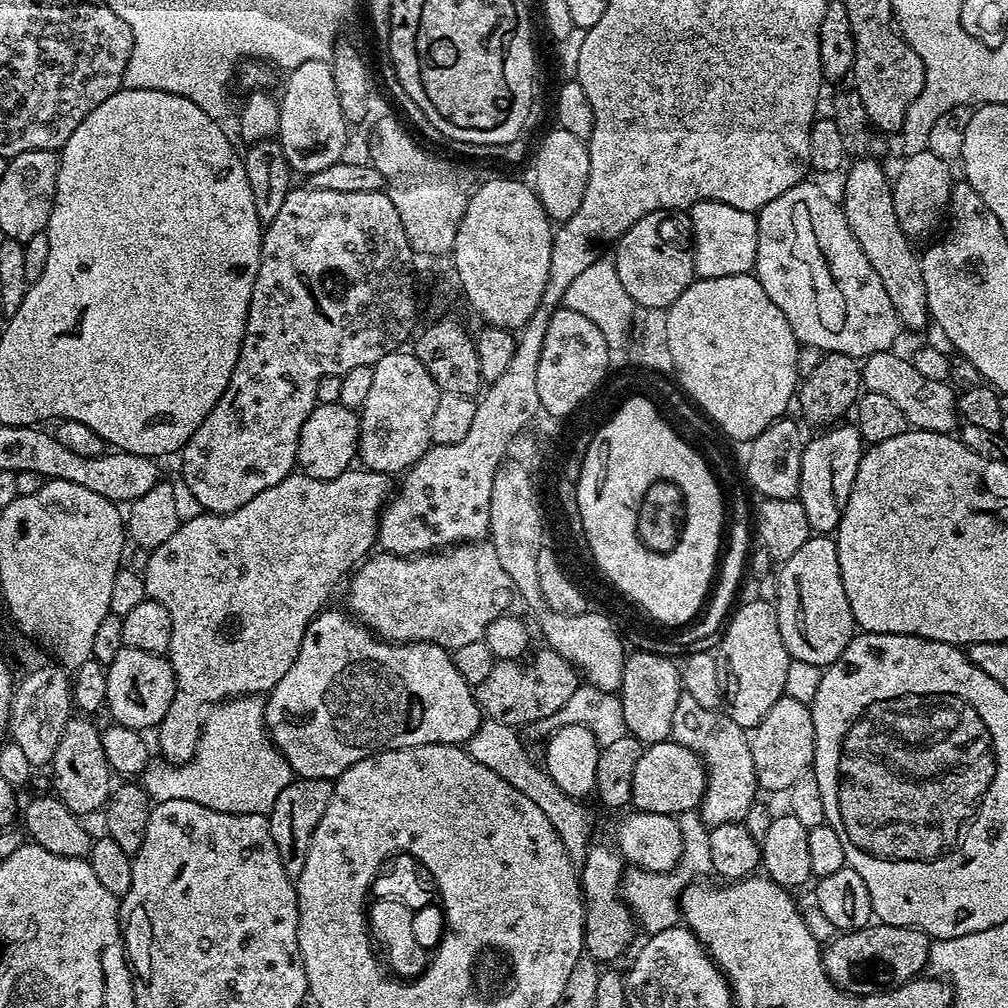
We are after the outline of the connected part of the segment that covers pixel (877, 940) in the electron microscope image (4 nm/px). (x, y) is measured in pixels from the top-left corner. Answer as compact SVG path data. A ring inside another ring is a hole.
M876 922L866 928L841 931L832 940L827 941L822 948L824 969L828 977L837 986L857 996L866 996L877 991L878 986L881 989L888 990L893 986L906 984L909 980L917 979L923 973L920 971L925 971L928 968L928 955L931 945L932 940L920 928L903 928L902 926L890 926ZM868 972L872 972L873 981L864 980L867 978Z

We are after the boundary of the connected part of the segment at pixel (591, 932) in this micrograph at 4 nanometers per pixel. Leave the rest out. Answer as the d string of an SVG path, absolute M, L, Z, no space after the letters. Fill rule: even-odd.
M593 843L583 853L584 868L579 869L580 890L584 893L584 952L597 962L616 960L632 944L634 917L622 895L626 864L612 848Z

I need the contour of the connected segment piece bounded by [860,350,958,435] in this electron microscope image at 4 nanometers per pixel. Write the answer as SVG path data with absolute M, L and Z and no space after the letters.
M895 351L875 352L873 356L863 357L860 370L860 379L863 387L869 392L877 392L897 403L898 410L906 416L909 427L917 431L936 432L944 435L953 433L958 426L958 413L956 411L957 393L953 385L948 382L934 382L934 378L922 378L918 370L914 370L911 359L895 356Z

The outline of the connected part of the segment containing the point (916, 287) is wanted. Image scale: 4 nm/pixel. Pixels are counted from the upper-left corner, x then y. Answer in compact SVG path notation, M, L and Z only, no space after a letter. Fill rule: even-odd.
M856 158L851 161L852 169L844 180L844 217L854 238L858 238L858 246L862 246L862 254L866 254L870 266L878 270L878 278L882 278L882 286L886 286L890 302L894 302L901 325L905 329L922 330L928 325L930 317L920 257L917 249L912 249L913 241L904 233L902 226L898 226L898 214L894 214L892 201L892 180L884 173L883 166L872 159L876 158Z

